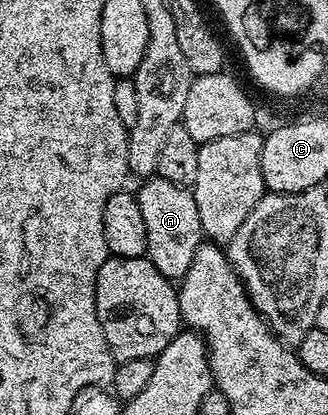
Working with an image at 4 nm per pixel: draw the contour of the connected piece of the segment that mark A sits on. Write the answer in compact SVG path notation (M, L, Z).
M151 175L136 189L140 212L144 215L144 228L148 230L146 256L150 258L160 275L171 279L181 279L192 267L197 249L204 244L204 234L200 227L200 211L196 211L196 199L189 188L172 183L168 179Z

